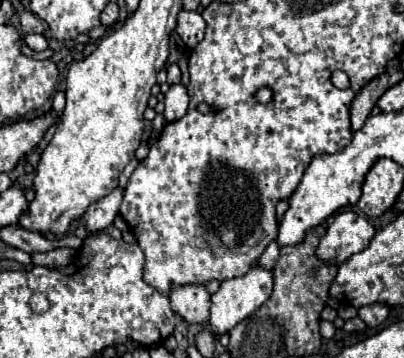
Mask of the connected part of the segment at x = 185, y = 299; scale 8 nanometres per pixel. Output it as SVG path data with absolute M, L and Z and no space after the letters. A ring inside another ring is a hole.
M172 285L168 297L170 297L172 311L178 311L178 315L186 323L206 323L208 321L208 315L210 315L210 293L206 291L204 285Z

